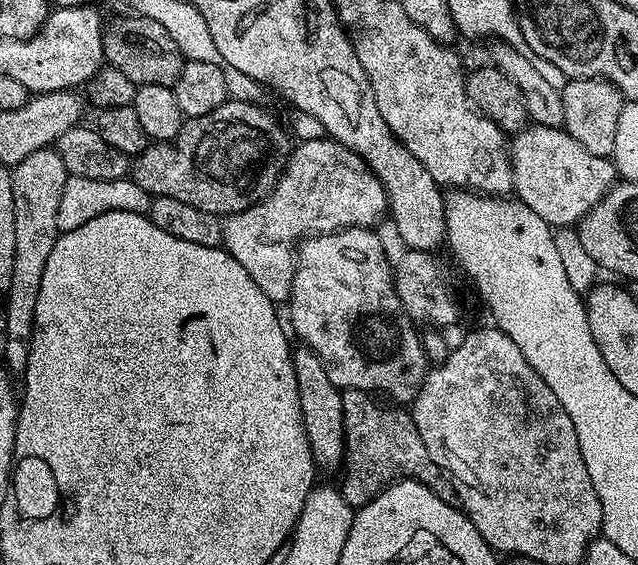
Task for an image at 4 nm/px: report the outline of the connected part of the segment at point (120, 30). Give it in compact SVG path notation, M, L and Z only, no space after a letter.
M131 16L109 21L104 31L104 57L107 65L113 66L128 76L137 86L162 84L175 87L186 61L183 52L174 44L170 32L158 24L158 20Z

